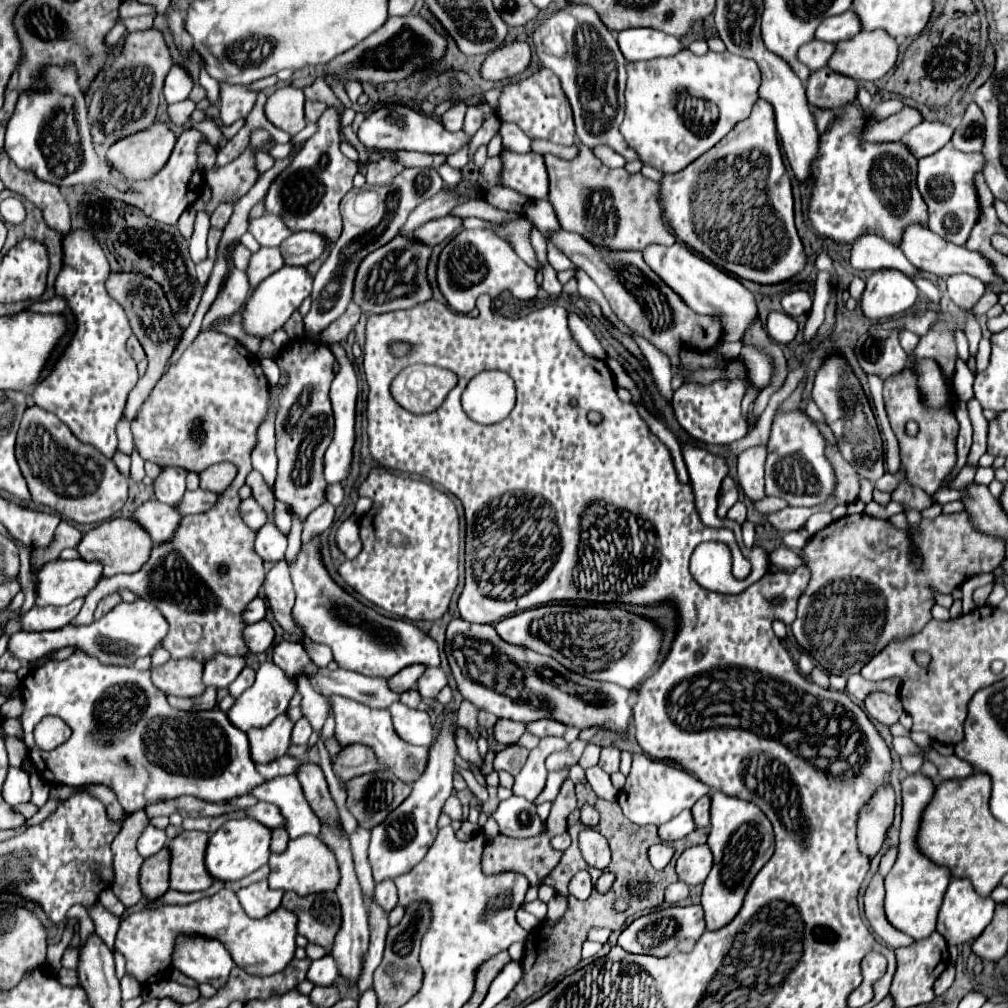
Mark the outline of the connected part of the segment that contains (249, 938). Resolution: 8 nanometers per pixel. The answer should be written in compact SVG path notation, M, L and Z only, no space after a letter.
M222 889L216 895L204 897L190 905L162 905L140 913L130 913L120 923L116 949L126 957L126 973L134 975L142 985L156 983L170 975L170 955L178 933L202 933L206 937L220 939L220 943L232 955L234 963L246 973L274 975L278 971L284 971L294 959L298 935L296 923L298 917L284 907L278 907L278 911L274 911L274 915L268 915L266 919L250 919L242 911L236 893L230 889Z

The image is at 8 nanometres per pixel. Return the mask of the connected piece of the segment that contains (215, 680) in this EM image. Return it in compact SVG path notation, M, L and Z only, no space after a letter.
M216 655L208 663L204 663L204 685L216 689L228 689L228 685L240 675L244 669L244 659Z

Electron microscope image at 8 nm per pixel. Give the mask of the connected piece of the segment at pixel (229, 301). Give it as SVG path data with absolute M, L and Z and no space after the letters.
M240 269L230 271L220 297L216 299L216 303L210 307L210 311L206 313L206 317L202 321L202 331L211 329L218 319L226 319L226 317L238 313L244 307L246 297L248 297L246 273Z

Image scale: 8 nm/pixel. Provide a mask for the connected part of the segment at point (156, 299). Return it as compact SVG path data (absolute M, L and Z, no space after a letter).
M110 273L106 279L106 291L122 305L122 309L126 311L126 317L132 325L134 335L138 337L138 341L142 343L146 357L148 357L148 369L146 373L140 377L140 381L136 383L136 387L130 391L126 407L124 407L124 417L128 421L132 421L140 409L140 405L144 403L144 399L148 397L148 393L154 389L156 381L162 377L164 369L168 367L168 361L182 337L182 327L166 299L166 293L162 289L160 283L156 283L154 279L146 277L144 273Z

